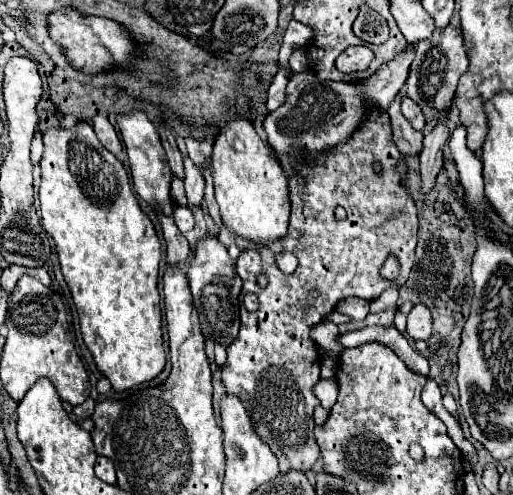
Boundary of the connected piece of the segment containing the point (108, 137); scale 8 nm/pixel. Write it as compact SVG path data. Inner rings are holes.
M95 116L93 118L93 128L101 140L101 144L111 152L115 154L117 158L123 158L123 144L121 144L121 138L117 134L117 130L111 126L111 122L105 118L105 116Z

